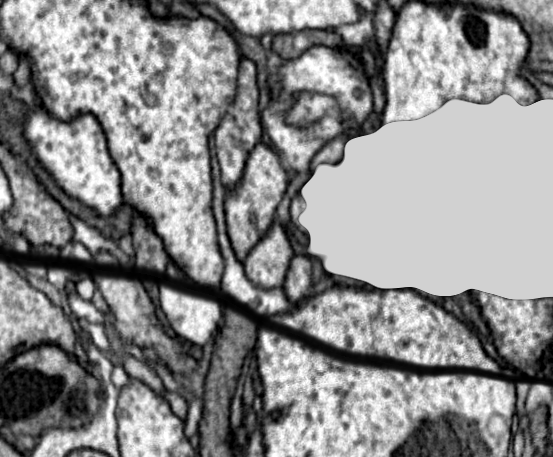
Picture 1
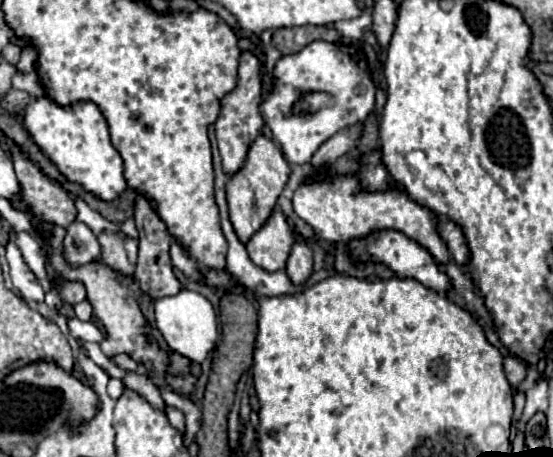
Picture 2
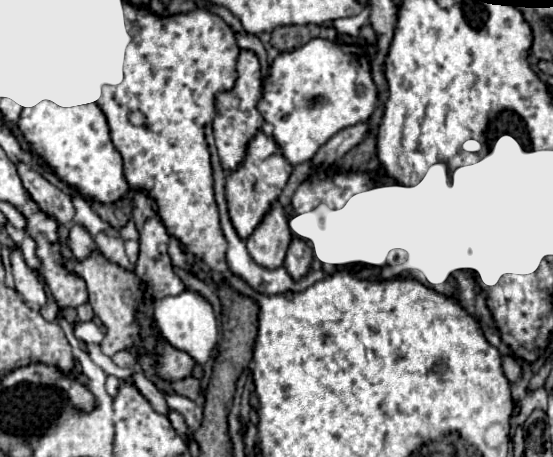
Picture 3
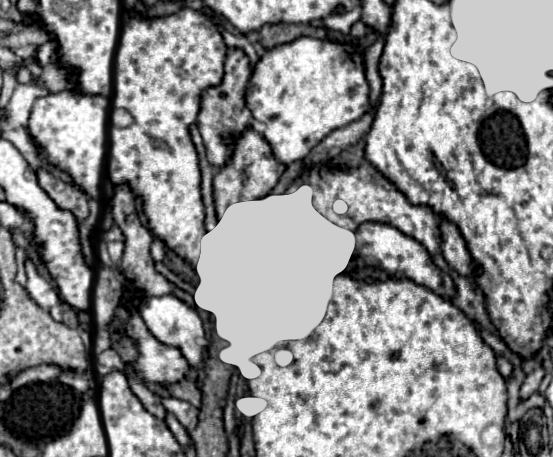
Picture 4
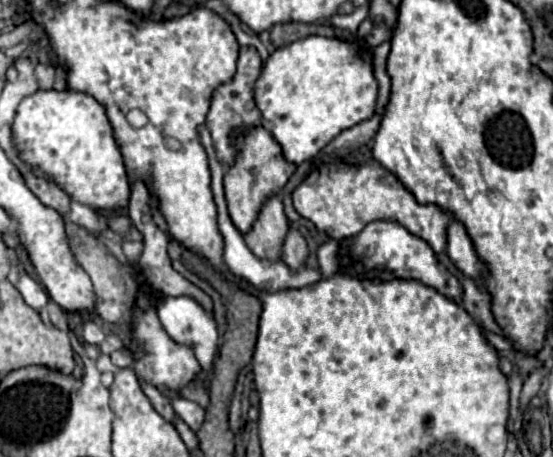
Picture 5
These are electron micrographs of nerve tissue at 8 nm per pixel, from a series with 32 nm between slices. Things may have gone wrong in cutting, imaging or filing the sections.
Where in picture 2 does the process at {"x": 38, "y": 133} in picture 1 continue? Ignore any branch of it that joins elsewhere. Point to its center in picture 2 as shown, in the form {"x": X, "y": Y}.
{"x": 77, "y": 140}

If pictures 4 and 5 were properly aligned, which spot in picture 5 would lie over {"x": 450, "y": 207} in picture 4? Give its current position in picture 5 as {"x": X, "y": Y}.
{"x": 457, "y": 207}

